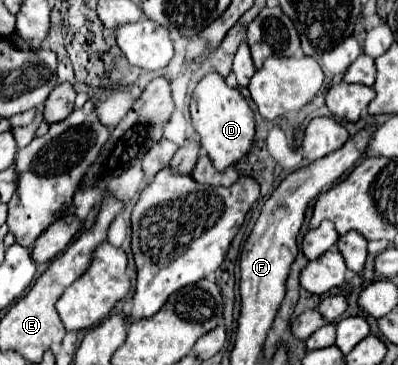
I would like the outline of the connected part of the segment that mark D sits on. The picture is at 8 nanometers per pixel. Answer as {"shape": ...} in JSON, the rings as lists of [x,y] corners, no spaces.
{"shape":[[[207,73],[199,81],[191,101],[191,121],[193,129],[201,139],[201,147],[207,151],[217,171],[225,171],[227,167],[237,165],[253,145],[255,139],[253,111],[245,97],[241,95],[241,91],[227,87],[225,79],[217,73]]]}

